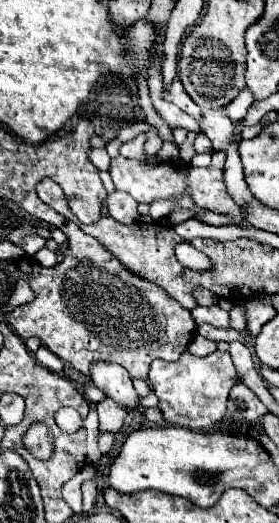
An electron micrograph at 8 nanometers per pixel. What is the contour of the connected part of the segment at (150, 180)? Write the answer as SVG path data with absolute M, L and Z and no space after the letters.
M214 151L212 153L212 163L208 167L180 167L174 163L141 163L134 159L124 158L121 155L110 161L110 177L116 189L122 189L130 193L136 201L152 203L156 199L180 199L184 191L192 195L192 201L196 207L204 207L208 211L228 215L234 219L234 223L242 223L242 213L236 209L234 201L228 197L224 189L224 153Z

